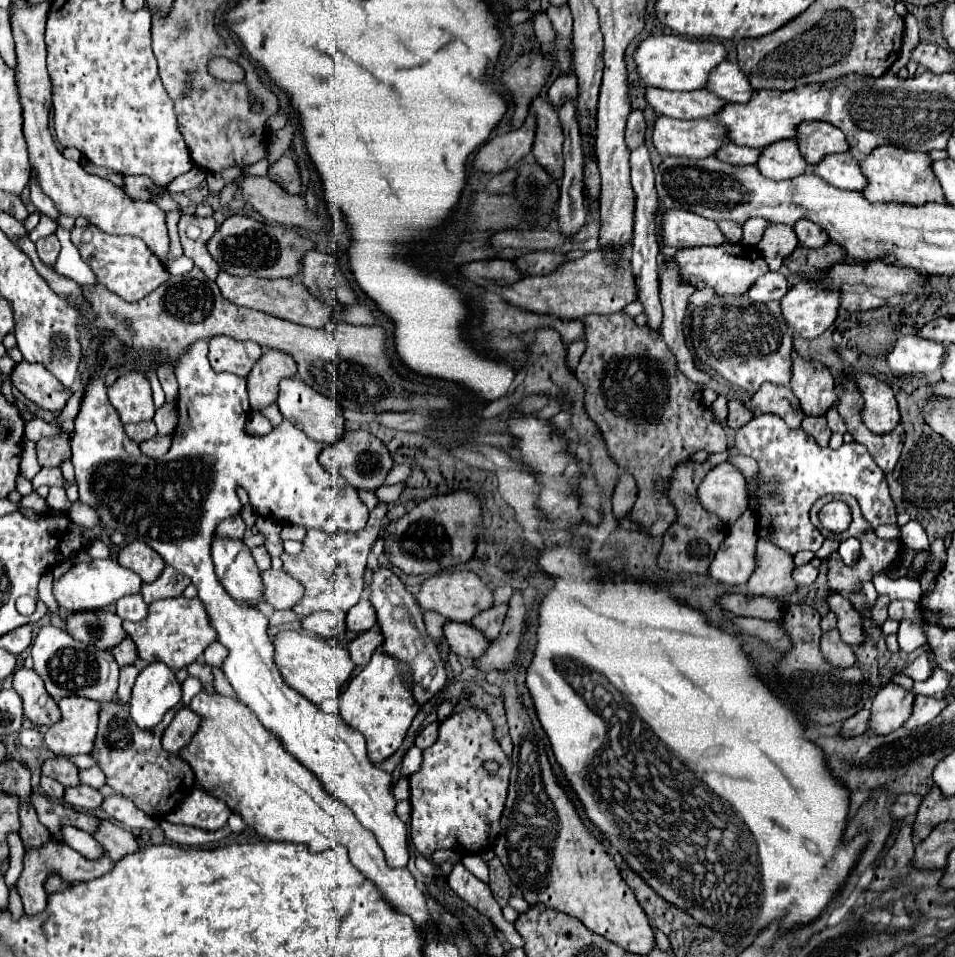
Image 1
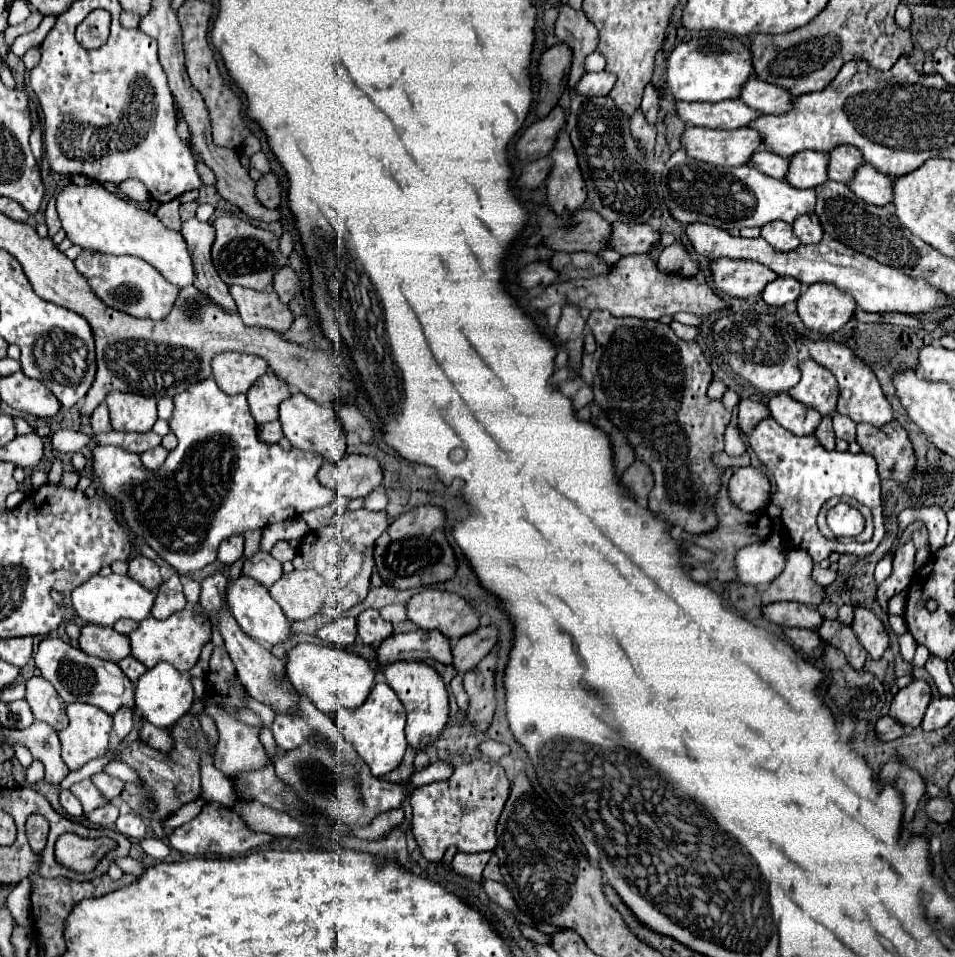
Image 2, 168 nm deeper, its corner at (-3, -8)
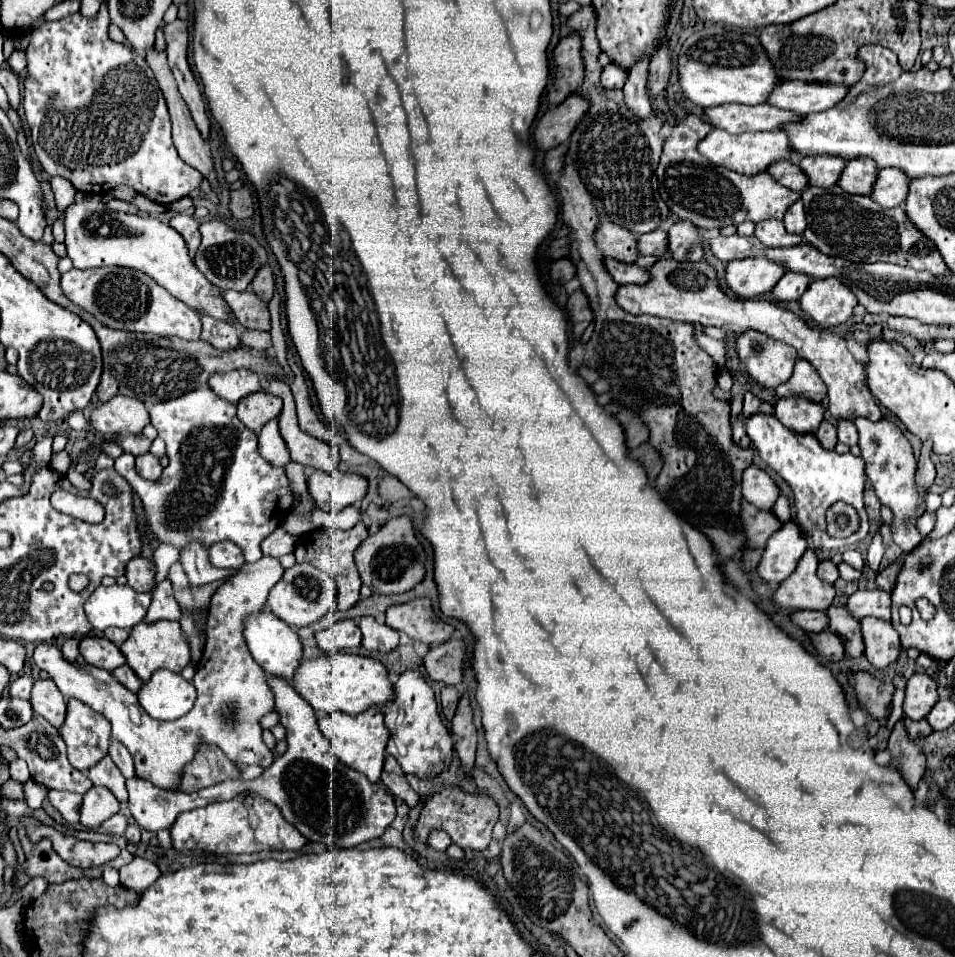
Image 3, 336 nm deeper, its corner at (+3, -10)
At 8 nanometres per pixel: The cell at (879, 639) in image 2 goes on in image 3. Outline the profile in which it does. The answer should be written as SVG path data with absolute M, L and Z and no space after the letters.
M864 617L860 619L864 643L866 643L866 659L874 665L874 669L884 669L900 655L900 637L898 631L894 631L892 623L876 619L876 617Z

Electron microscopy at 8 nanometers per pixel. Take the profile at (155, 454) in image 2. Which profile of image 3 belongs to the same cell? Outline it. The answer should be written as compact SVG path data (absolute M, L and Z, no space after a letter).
M144 453L144 455L138 455L138 457L136 457L136 471L138 471L144 479L154 481L154 479L160 477L162 465L160 465L160 461L158 461L156 455Z

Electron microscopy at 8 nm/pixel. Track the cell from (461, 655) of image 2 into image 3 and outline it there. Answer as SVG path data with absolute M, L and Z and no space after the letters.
M450 639L442 645L430 647L428 655L424 657L424 665L434 681L444 681L446 685L460 685L464 679L464 659L466 643Z

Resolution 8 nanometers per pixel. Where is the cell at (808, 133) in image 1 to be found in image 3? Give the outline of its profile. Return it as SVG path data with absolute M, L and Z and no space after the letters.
M854 157L846 161L846 167L838 179L838 187L846 193L854 195L870 195L870 187L874 183L874 175L878 173L878 167L872 159L866 157Z

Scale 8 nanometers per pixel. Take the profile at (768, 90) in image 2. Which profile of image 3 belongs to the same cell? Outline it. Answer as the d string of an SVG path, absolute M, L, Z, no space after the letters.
M784 81L770 91L766 103L778 109L792 111L796 115L808 115L834 107L834 103L842 101L846 91L848 87L826 87L820 83Z

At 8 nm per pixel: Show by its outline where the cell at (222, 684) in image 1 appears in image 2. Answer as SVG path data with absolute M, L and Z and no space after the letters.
M260 727L260 741L264 745L264 749L270 753L270 757L276 757L278 755L278 749L276 749L276 741L272 737L272 731L266 729L266 727Z

